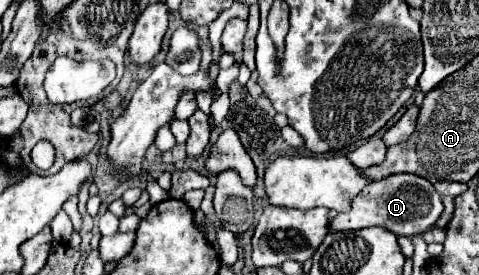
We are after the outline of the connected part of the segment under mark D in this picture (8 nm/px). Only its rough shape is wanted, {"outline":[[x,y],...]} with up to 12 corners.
{"outline":[[397,174],[367,184],[327,228],[429,230],[443,212],[429,180]]}

